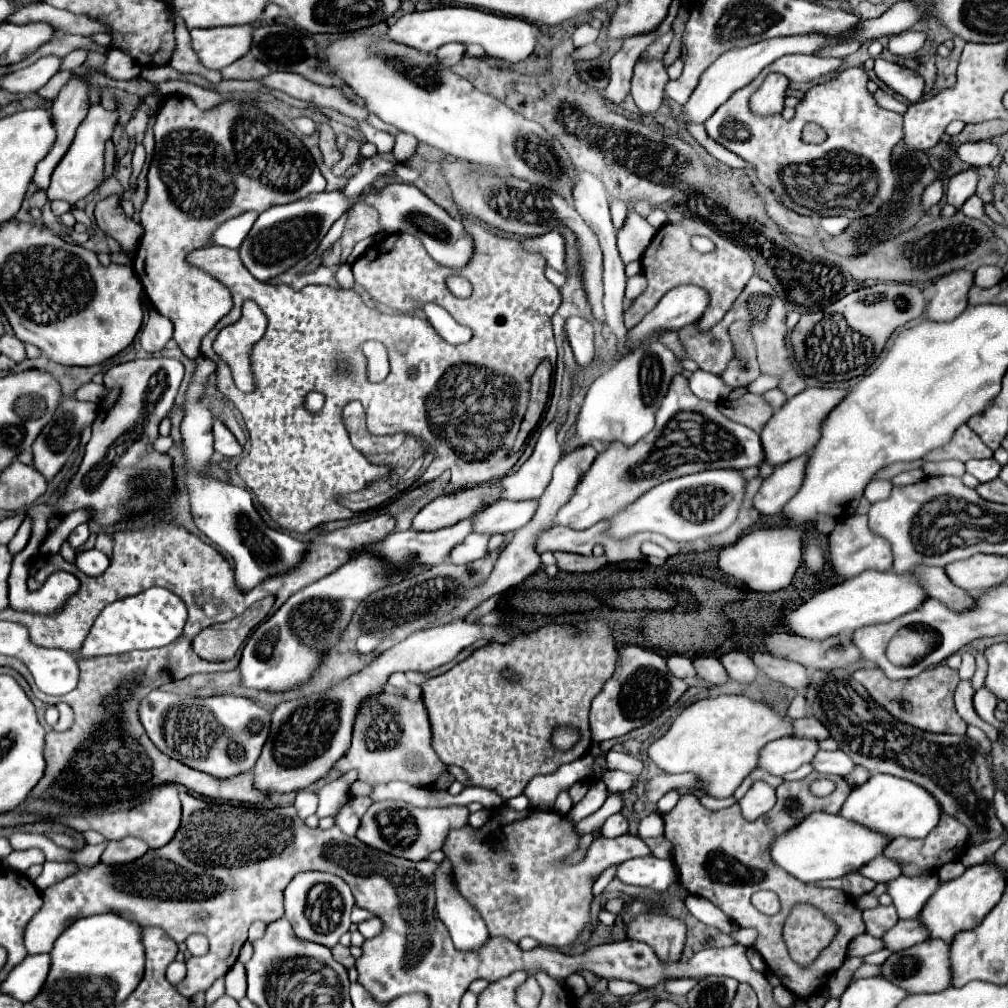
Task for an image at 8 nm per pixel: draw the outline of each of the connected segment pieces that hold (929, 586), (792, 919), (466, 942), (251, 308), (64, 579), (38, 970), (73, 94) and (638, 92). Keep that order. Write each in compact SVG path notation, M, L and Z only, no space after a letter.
M919 565L919 567L915 567L915 575L923 583L925 591L929 593L929 597L943 601L943 605L947 605L949 609L961 613L961 611L967 611L967 609L975 607L975 599L965 589L959 589L947 577L945 569Z
M799 903L791 909L783 929L791 959L803 967L819 957L819 953L833 941L835 933L837 925L821 909L807 903Z
M445 859L435 871L435 897L437 915L449 929L455 947L461 951L479 949L489 933L479 911L459 893L449 859Z
M245 301L243 317L237 323L223 328L213 343L215 353L229 363L235 385L243 393L255 391L257 383L251 371L249 355L251 347L265 335L267 325L263 311L253 301Z
M33 505L33 507L27 511L27 515L31 515L33 521L35 521L35 523L33 523L33 535L31 535L27 547L25 547L21 553L17 553L17 555L13 557L13 567L11 567L11 575L9 575L9 603L11 603L11 607L15 607L15 609L19 609L19 611L53 613L53 611L57 611L61 605L65 605L63 599L67 599L69 595L73 595L73 593L79 589L80 581L77 581L71 573L57 571L57 573L53 573L53 575L45 581L45 585L43 585L39 591L27 591L27 583L25 583L25 581L27 581L27 565L29 565L29 559L31 559L33 555L37 555L37 549L39 549L39 545L41 545L41 541L43 541L43 535L47 533L47 519L49 519L51 515L55 515L55 509L49 507L49 505Z
M29 955L9 973L1 991L23 1003L31 1003L31 997L39 993L39 985L43 985L43 977L47 977L47 969L51 969L49 955Z
M71 77L71 81L61 89L59 97L51 105L57 139L51 153L37 163L33 183L39 189L49 187L49 177L57 163L67 153L67 149L71 147L77 127L87 117L87 111L89 111L89 77Z
M641 57L635 63L635 73L631 81L631 97L635 99L635 105L643 113L655 113L665 99L665 83L669 81L665 67L653 63L663 63L657 59L645 59Z

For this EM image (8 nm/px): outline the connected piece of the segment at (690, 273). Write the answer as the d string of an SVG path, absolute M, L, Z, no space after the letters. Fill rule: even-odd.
M685 219L681 225L671 225L667 223L665 227L661 227L651 245L647 247L643 259L641 259L641 265L643 265L643 273L649 281L647 289L631 303L631 307L625 311L625 325L637 325L659 301L661 297L673 289L673 287L679 287L679 285L699 285L703 289L709 291L711 295L711 303L707 307L707 313L699 319L699 329L701 331L709 331L715 323L719 323L723 319L723 313L727 313L727 309L733 305L733 301L739 297L741 291L737 291L737 287L741 283L747 285L747 281L751 279L753 275L753 259L751 255L733 245L731 241L723 239L717 231L709 229L705 223L701 221L689 221ZM693 235L705 235L709 237L717 249L713 253L699 253L691 247L691 237Z

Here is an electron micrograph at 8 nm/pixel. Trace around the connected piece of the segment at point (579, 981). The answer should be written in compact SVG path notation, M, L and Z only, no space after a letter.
M575 973L575 975L571 975L567 981L565 981L567 985L569 985L569 989L577 995L577 997L581 997L581 995L585 995L587 991L589 991L589 987L587 987L587 983L585 983L585 979L579 975L579 973Z

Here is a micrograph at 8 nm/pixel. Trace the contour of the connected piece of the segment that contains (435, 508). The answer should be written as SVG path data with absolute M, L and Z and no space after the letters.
M491 483L471 487L467 491L459 491L451 497L439 495L433 503L423 507L415 515L411 527L415 531L435 531L447 525L455 525L455 521L461 521L463 517L473 515L485 503L493 503L497 497L499 497L499 489Z

